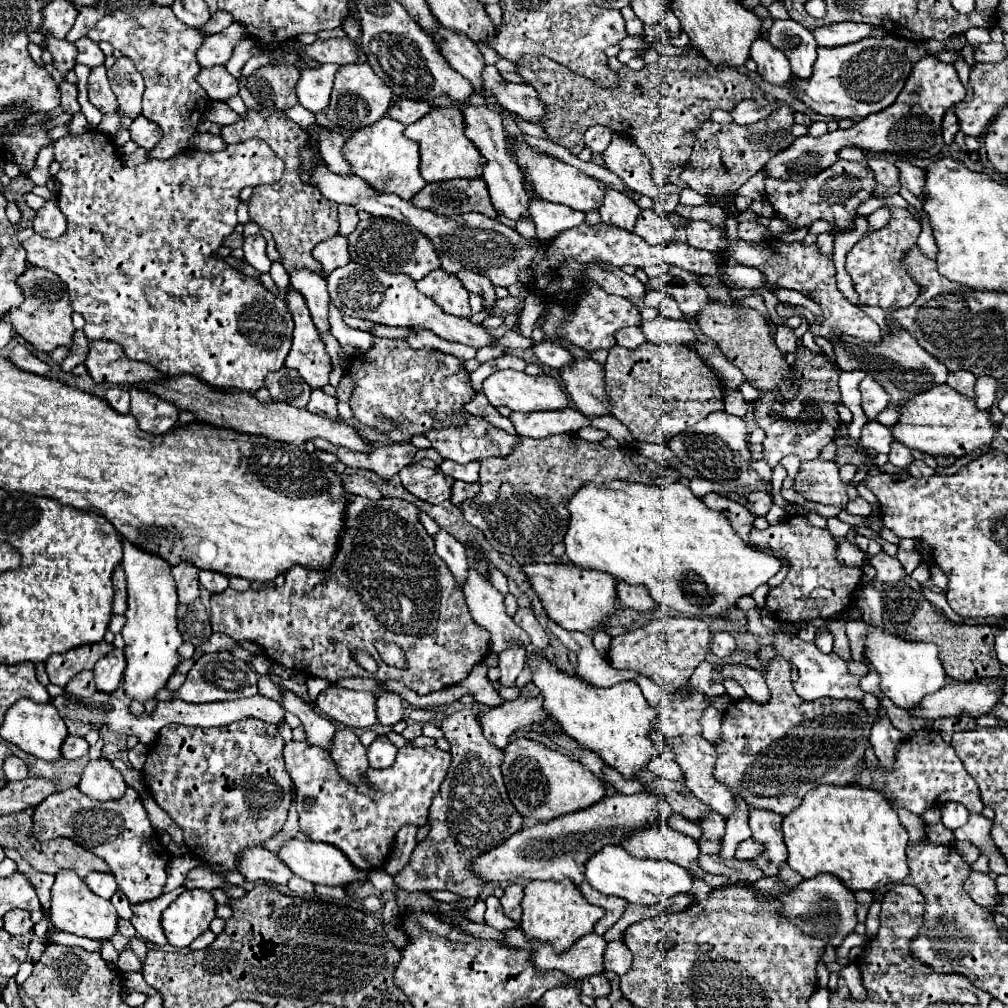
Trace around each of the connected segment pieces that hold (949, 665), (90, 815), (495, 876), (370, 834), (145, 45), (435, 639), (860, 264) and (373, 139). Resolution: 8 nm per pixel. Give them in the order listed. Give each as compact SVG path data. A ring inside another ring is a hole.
M899 582L883 584L883 626L889 634L901 636L903 640L909 642L933 642L939 648L939 658L943 660L945 672L953 680L981 680L981 678L997 678L1001 676L1001 664L995 656L993 642L995 642L995 630L991 626L965 626L965 624L955 624L947 620L943 610L935 608L927 600L913 600L913 590L899 586Z
M67 788L55 796L47 796L47 800L35 808L33 836L37 840L69 838L103 858L131 904L153 900L163 894L169 852L159 840L155 840L155 830L133 788L127 788L125 796L113 802L95 802L81 794L79 788Z
M611 794L591 808L575 814L567 814L563 818L555 818L545 824L535 824L529 828L521 828L513 836L509 836L499 848L491 852L483 852L471 862L471 870L483 882L513 882L517 878L529 880L563 880L569 878L579 886L585 880L585 864L587 860L603 850L605 846L619 846L627 836L649 828L653 824L665 826L669 824L673 810L669 802L657 794L635 794L621 796Z
M307 742L285 744L287 772L297 788L297 812L303 834L313 842L325 842L339 848L357 870L373 870L387 862L391 844L401 826L425 826L431 800L435 798L443 776L451 764L449 752L437 746L415 748L403 746L391 768L374 769L365 773L367 781L376 789L371 794L357 792L357 788L339 776L327 750Z
M157 5L149 9L115 10L91 32L87 32L87 38L95 42L109 42L125 58L129 58L143 76L143 116L155 122L163 132L159 144L147 152L147 158L167 160L183 152L209 104L209 96L195 80L201 70L195 60L195 52L199 50L199 44L203 44L203 34L181 24L169 6Z
M349 496L345 522L347 526L331 570L315 572L303 566L293 566L285 574L285 584L277 590L235 592L227 588L221 594L213 594L209 614L213 632L227 634L237 642L257 642L273 662L307 676L327 678L331 682L341 680L343 676L399 680L417 694L429 694L467 678L473 666L479 664L489 652L487 632L483 632L483 628L471 620L463 592L455 588L455 578L451 578L451 572L447 572L443 560L435 556L433 538L421 524L417 506L397 498L381 498L371 502L363 496ZM377 638L397 642L405 650L409 668L389 668L373 646ZM351 648L371 654L379 666L377 672L371 674L357 666L351 658Z
M887 206L887 208L891 210L889 222L883 228L875 230L871 236L859 240L849 250L847 272L863 304L883 308L885 312L893 312L895 308L907 308L907 304L911 304L911 300L919 296L919 288L915 288L915 284L911 284L911 280L907 280L907 276L903 276L903 272L895 268L895 260L899 260L899 256L903 256L903 252L917 242L921 224L905 208L897 208L897 206Z
M383 116L375 124L353 132L343 144L343 158L349 162L351 172L363 178L375 192L397 194L403 200L411 200L427 182L419 174L419 144L403 136L403 124Z

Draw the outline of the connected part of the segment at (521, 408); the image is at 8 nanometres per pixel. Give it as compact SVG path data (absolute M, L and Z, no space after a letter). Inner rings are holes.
M497 370L483 380L483 394L493 406L509 406L517 412L539 412L539 410L561 410L567 406L567 396L563 394L557 380L549 376L529 376L515 370Z

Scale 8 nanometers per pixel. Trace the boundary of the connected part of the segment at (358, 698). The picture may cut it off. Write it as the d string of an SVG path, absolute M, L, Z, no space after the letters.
M329 686L317 696L315 704L327 718L345 724L347 728L365 730L377 722L375 696L369 692Z

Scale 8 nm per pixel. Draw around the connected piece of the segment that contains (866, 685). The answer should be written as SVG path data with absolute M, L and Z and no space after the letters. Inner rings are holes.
M867 664L869 666L869 672L867 672L867 676L865 678L861 678L861 690L863 692L869 692L869 694L873 694L877 700L881 700L883 698L883 692L881 692L881 688L879 688L879 674L875 672L875 668L871 666L871 664Z

